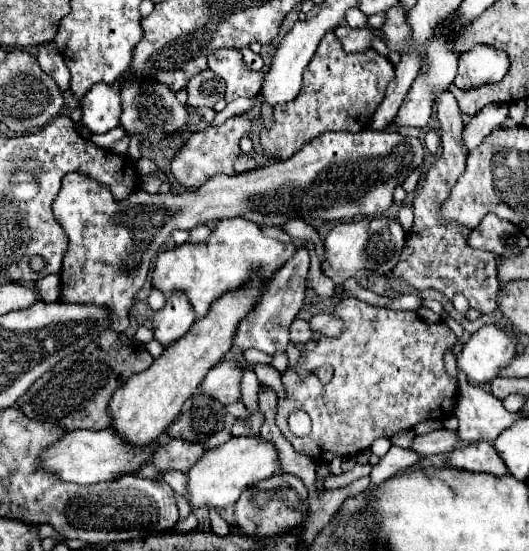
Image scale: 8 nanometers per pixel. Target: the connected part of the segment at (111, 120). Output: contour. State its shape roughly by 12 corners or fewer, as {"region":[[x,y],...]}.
{"region":[[95,83],[81,101],[83,123],[91,133],[119,125],[121,89]]}

